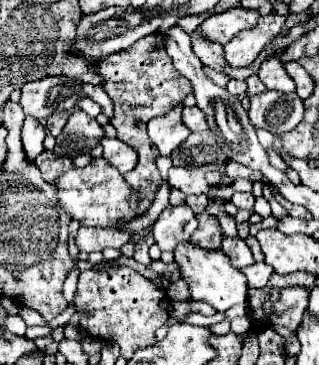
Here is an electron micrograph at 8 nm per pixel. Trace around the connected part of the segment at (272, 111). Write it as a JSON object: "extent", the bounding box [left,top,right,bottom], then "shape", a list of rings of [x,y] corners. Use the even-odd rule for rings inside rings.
{"extent":[249,91,303,135],"shape":[[[265,91],[251,97],[249,119],[255,127],[279,135],[299,125],[303,119],[303,101],[295,93]]]}

